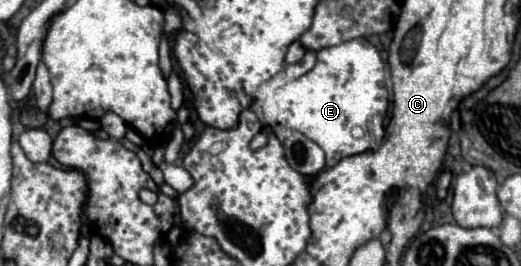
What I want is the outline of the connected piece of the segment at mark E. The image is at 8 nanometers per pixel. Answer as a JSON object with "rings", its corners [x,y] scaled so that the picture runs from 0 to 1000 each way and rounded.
{"rings":[[[699,139],[614,184],[595,274],[530,342],[526,372],[537,410],[534,462],[553,485],[572,485],[610,538],[626,575],[626,628],[641,628],[660,590],[729,545],[745,417],[745,342],[729,320],[737,289],[733,214]]]}

